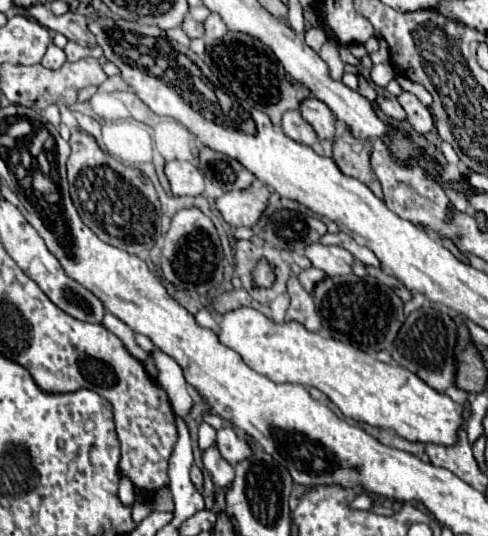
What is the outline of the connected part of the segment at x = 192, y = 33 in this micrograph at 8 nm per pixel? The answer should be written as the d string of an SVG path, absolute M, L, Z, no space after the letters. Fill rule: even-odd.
M186 17L186 19L184 19L184 23L182 23L182 31L184 31L190 39L196 39L196 37L202 37L202 35L204 35L204 27L202 27L202 23L194 21L192 17Z

